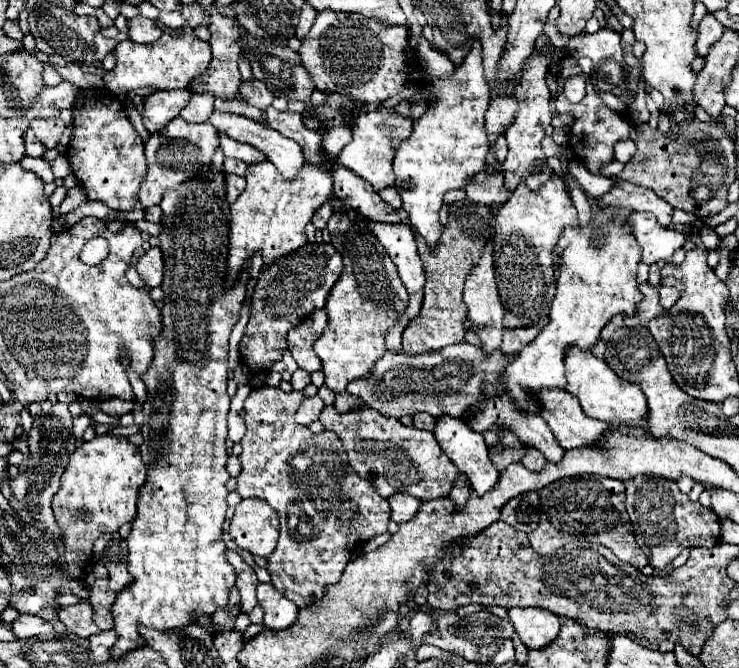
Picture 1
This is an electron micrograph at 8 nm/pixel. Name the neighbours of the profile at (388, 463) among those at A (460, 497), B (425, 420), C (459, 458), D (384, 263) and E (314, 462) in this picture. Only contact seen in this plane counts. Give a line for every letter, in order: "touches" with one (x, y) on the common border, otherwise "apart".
A: touches (453, 483)
B: touches (422, 429)
C: touches (444, 452)
D: touches (347, 410)
E: touches (352, 466)

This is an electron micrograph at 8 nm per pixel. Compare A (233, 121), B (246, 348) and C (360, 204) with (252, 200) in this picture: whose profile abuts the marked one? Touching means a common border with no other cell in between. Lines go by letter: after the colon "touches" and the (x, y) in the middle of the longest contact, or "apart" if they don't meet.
A: touches (281, 173)
B: touches (286, 254)
C: touches (332, 180)

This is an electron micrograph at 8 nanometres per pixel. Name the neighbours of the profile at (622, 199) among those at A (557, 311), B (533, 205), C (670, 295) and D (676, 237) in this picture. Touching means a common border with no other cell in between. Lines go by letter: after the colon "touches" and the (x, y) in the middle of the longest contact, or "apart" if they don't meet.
A: touches (608, 206)
B: apart
C: apart
D: touches (653, 214)

